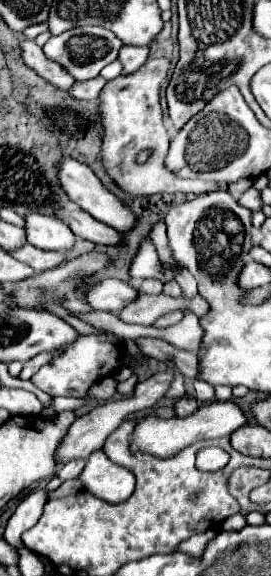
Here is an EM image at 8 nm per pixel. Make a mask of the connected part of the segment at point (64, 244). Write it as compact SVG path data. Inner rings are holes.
M41 213L27 215L25 219L27 219L27 227L25 227L27 241L33 247L45 251L69 251L75 245L77 237L61 219Z

